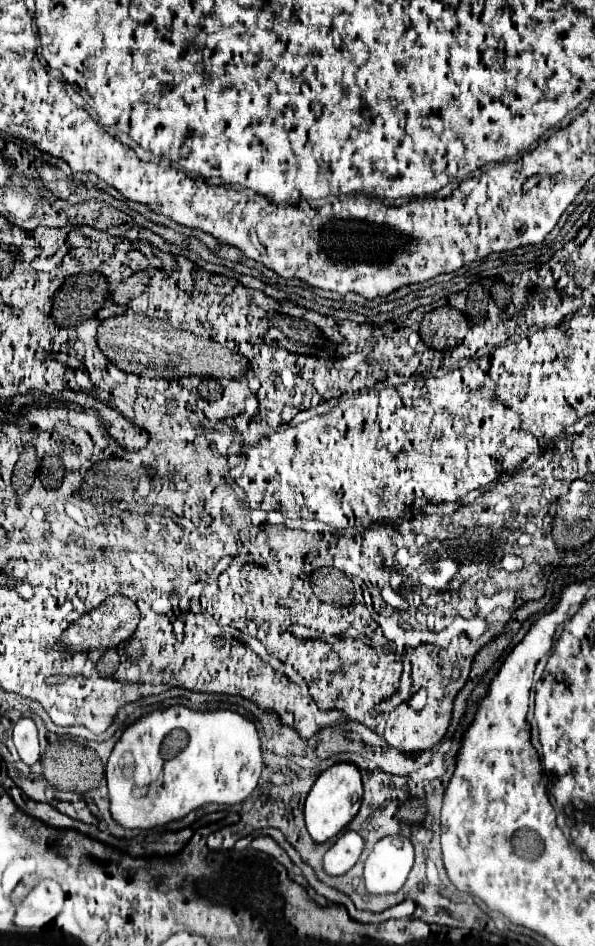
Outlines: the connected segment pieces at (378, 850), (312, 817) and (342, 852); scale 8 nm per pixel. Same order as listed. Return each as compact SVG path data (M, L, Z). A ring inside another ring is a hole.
M403 834L381 838L365 862L365 886L371 894L393 894L403 888L415 860L415 850Z
M339 762L329 770L321 772L305 802L305 824L311 838L315 842L327 842L335 834L339 834L359 812L361 800L363 800L363 780L361 770L355 764Z
M345 832L325 854L323 868L331 876L341 876L349 872L363 852L363 840L357 832Z

